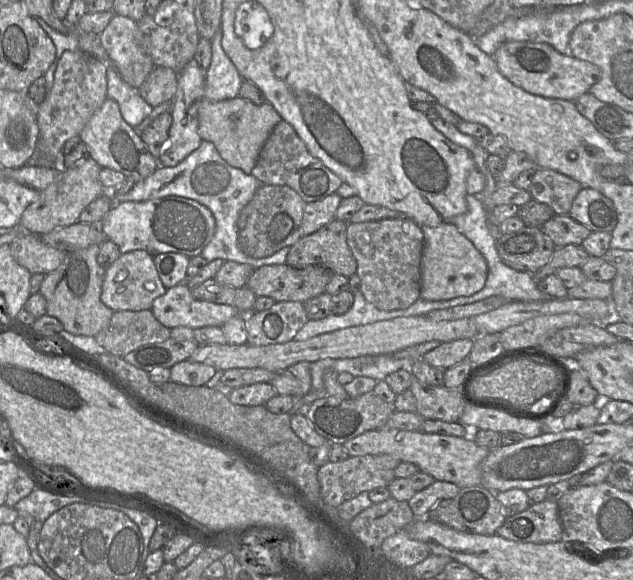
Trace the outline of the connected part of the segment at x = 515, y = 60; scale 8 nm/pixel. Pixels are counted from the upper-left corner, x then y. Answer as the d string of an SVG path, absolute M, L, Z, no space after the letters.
M504 42L492 56L503 76L517 87L545 98L574 101L589 92L602 77L601 69L585 60L565 55L546 43Z

